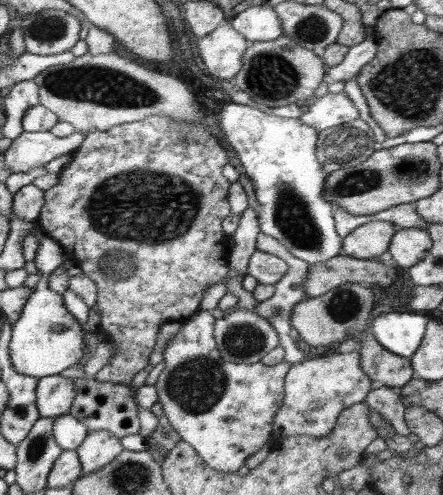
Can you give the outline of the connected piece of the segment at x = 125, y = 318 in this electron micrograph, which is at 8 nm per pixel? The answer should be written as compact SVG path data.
M147 116L142 120L122 123L105 131L88 133L80 147L72 153L73 158L70 164L58 173L58 183L43 192L44 204L37 222L46 235L54 237L54 240L62 245L68 258L78 263L84 276L88 276L96 284L98 312L100 312L101 317L98 331L100 334L104 334L116 348L112 357L95 374L94 378L98 382L124 384L132 390L132 397L135 396L137 391L137 388L132 385L132 380L140 370L148 365L148 358L150 358L152 349L156 346L160 326L168 324L168 322L184 323L194 312L200 309L200 302L206 295L207 289L218 285L228 276L228 270L230 270L230 267L228 267L229 238L223 232L221 223L224 218L231 214L231 208L227 200L231 183L223 176L223 167L229 162L229 157L226 150L221 146L215 128L209 124L197 123L196 128L192 130L192 134L188 134L184 138L184 136L174 132L174 122L172 122L170 116Z

